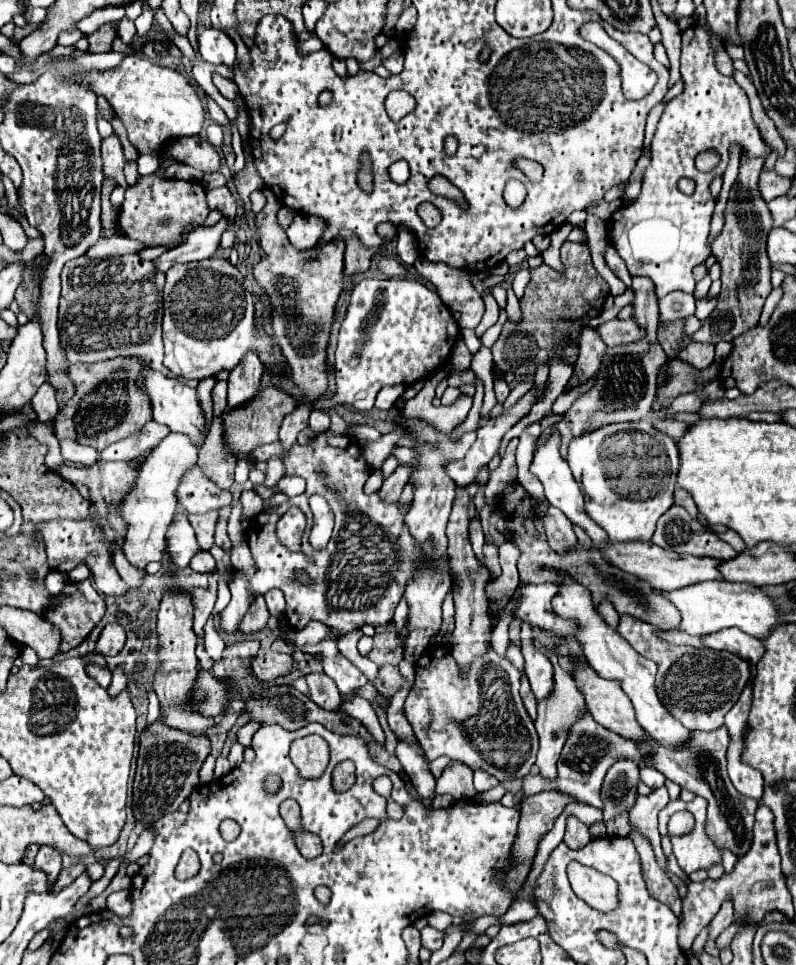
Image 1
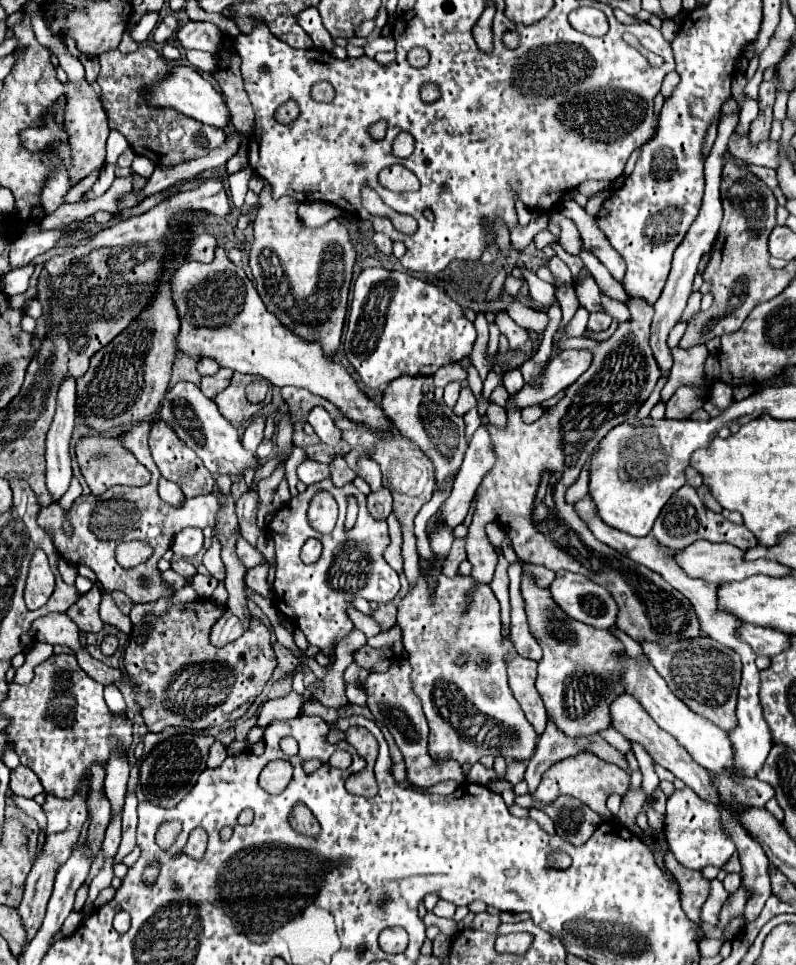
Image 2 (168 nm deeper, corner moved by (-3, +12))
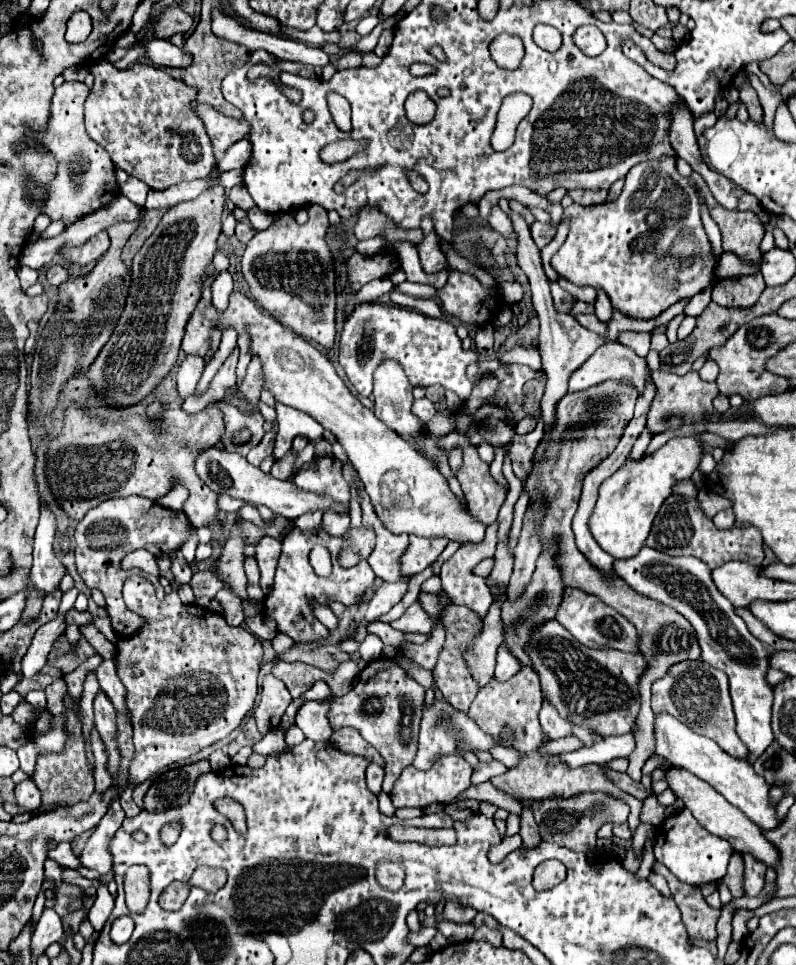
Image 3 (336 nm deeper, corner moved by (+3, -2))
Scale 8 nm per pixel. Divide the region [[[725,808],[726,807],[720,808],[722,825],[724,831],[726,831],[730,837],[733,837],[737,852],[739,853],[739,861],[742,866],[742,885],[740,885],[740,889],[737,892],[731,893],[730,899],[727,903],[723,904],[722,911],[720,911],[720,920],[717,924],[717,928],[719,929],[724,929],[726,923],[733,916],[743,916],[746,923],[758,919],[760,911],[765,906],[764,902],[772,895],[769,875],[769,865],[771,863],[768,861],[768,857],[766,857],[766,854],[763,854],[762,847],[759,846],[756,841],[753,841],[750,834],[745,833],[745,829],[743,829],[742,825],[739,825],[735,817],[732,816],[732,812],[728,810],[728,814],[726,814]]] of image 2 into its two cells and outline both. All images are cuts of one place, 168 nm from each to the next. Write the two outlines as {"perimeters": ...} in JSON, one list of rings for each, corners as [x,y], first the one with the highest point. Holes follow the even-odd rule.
{"perimeters":[[[[720,808],[723,829],[730,837],[733,837],[742,866],[742,885],[752,893],[743,914],[748,923],[759,918],[760,911],[765,906],[764,902],[772,895],[769,875],[771,863],[766,854],[763,854],[762,847],[753,841],[750,834],[745,833],[745,829],[732,816],[732,812],[728,810],[726,814],[725,808]]],[[[740,885],[740,889],[730,894],[730,899],[727,903],[723,904],[722,911],[720,911],[720,920],[717,924],[717,928],[724,929],[726,923],[733,916],[743,916],[746,908],[746,903],[751,898],[751,891]]]]}

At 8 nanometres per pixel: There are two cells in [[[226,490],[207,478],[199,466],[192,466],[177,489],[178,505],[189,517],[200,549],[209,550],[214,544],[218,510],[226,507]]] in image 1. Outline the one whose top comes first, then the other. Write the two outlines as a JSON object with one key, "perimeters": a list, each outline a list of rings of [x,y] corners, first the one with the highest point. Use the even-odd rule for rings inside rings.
{"perimeters":[[[[192,466],[185,474],[177,489],[178,505],[188,515],[214,513],[226,507],[226,490],[220,489],[216,482],[207,478],[199,466]]],[[[218,511],[200,515],[193,514],[189,517],[196,540],[200,543],[200,549],[209,550],[215,544],[214,533],[218,521]]]]}

